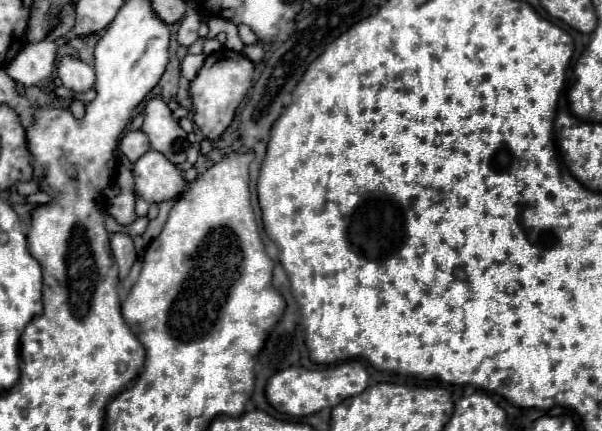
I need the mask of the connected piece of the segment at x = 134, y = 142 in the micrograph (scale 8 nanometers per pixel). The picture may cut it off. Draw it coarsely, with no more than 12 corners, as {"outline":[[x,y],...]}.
{"outline":[[141,129],[119,143],[121,155],[137,161],[151,145]]}

